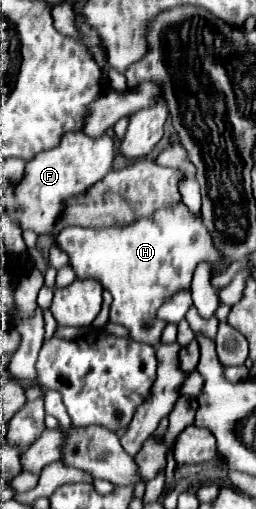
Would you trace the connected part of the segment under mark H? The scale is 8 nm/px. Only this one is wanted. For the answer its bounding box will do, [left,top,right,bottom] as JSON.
[56,202,228,346]

